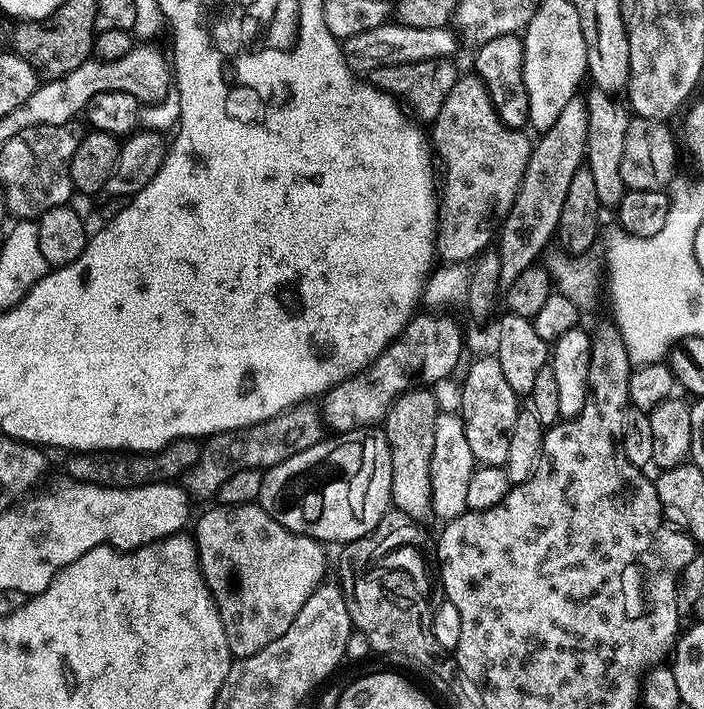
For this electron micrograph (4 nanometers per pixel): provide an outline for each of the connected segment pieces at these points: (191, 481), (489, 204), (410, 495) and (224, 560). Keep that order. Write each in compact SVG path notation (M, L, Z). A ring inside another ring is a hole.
M312 402L295 404L293 408L274 414L274 418L266 418L261 424L251 424L248 428L241 428L223 438L209 439L204 448L204 457L197 459L190 469L191 474L183 477L183 487L194 496L197 491L198 499L211 501L215 497L217 485L213 483L200 488L200 484L206 483L208 476L215 472L220 472L219 475L225 477L243 468L267 470L286 462L286 458L294 454L302 454L302 450L310 450L310 446L319 444L321 439L322 417L319 407Z
M475 74L457 75L431 128L430 138L434 143L435 153L439 161L441 158L444 162L445 168L445 172L444 168L442 172L442 201L438 206L438 256L444 262L468 262L481 255L491 245L488 244L491 240L493 243L500 225L508 217L510 206L514 206L514 198L522 186L522 178L530 162L533 141L528 140L527 131L508 128L502 123L487 86Z
M416 386L392 403L392 409L382 421L382 431L390 446L392 463L391 507L399 515L409 516L414 522L432 520L432 487L430 486L430 458L434 458L434 426L436 415L442 411L436 405L435 391Z
M259 503L237 508L215 507L206 509L194 520L200 569L216 599L233 657L253 656L290 630L294 618L298 618L298 610L325 583L324 571L328 568L325 545L286 530ZM216 572L221 572L220 580L216 580Z

